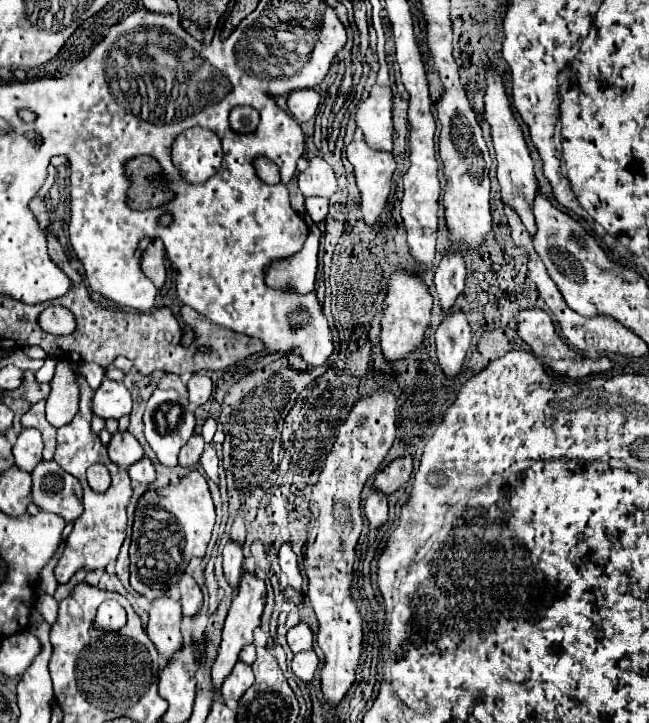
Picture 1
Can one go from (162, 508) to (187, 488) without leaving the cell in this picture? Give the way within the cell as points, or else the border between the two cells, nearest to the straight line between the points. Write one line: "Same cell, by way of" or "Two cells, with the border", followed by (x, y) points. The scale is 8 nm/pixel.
Same cell, by way of (176, 498)

